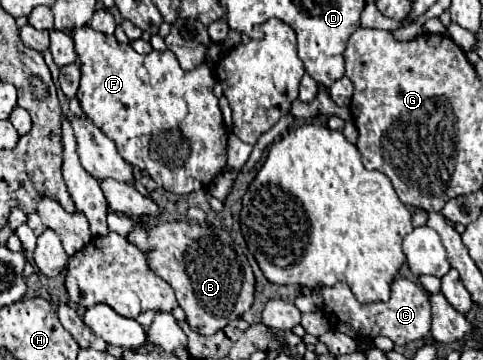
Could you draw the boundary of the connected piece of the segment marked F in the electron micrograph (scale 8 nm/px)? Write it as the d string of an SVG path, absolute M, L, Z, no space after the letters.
M90 25L72 29L82 79L76 97L80 99L82 111L94 121L114 143L124 161L150 175L162 189L188 195L208 187L226 167L228 133L218 107L218 99L212 93L214 77L208 63L200 63L192 71L184 71L172 51L152 51L148 55L136 53L130 45L122 45L116 37L106 37L94 31Z

